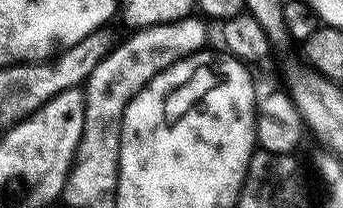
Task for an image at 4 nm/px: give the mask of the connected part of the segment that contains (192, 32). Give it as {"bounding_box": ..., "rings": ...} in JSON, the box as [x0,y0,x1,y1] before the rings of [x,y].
{"bounding_box":[77,16,208,176],"rings":[[[188,16],[176,22],[166,22],[156,26],[146,26],[143,30],[135,30],[128,33],[131,35],[116,50],[115,48],[108,49],[106,56],[97,64],[97,68],[93,68],[93,72],[85,83],[85,128],[79,141],[79,146],[85,146],[85,148],[79,148],[77,156],[85,156],[85,158],[89,158],[89,162],[103,162],[103,168],[105,168],[105,172],[109,172],[109,176],[113,174],[113,168],[119,168],[123,117],[129,100],[133,100],[133,96],[137,96],[137,92],[141,92],[141,88],[145,88],[145,84],[149,84],[149,80],[153,80],[153,76],[157,76],[177,60],[188,58],[191,54],[198,54],[208,45],[206,26],[208,23],[202,17],[199,17],[200,19],[195,17]]]}

